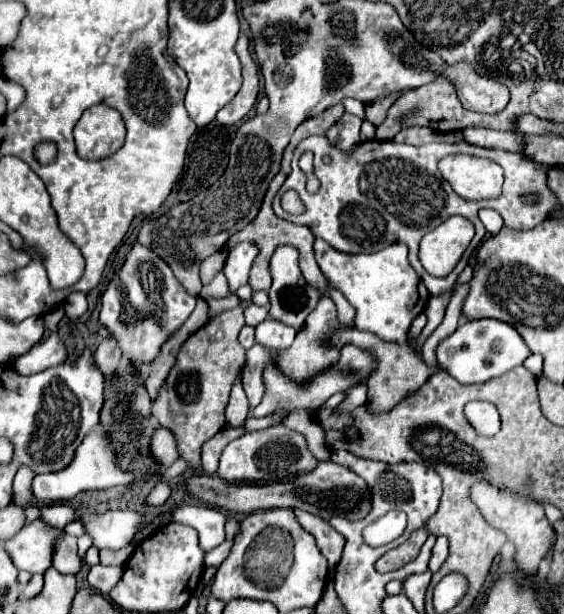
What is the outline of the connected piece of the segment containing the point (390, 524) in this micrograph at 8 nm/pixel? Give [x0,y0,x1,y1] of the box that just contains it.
[364,512,406,546]

